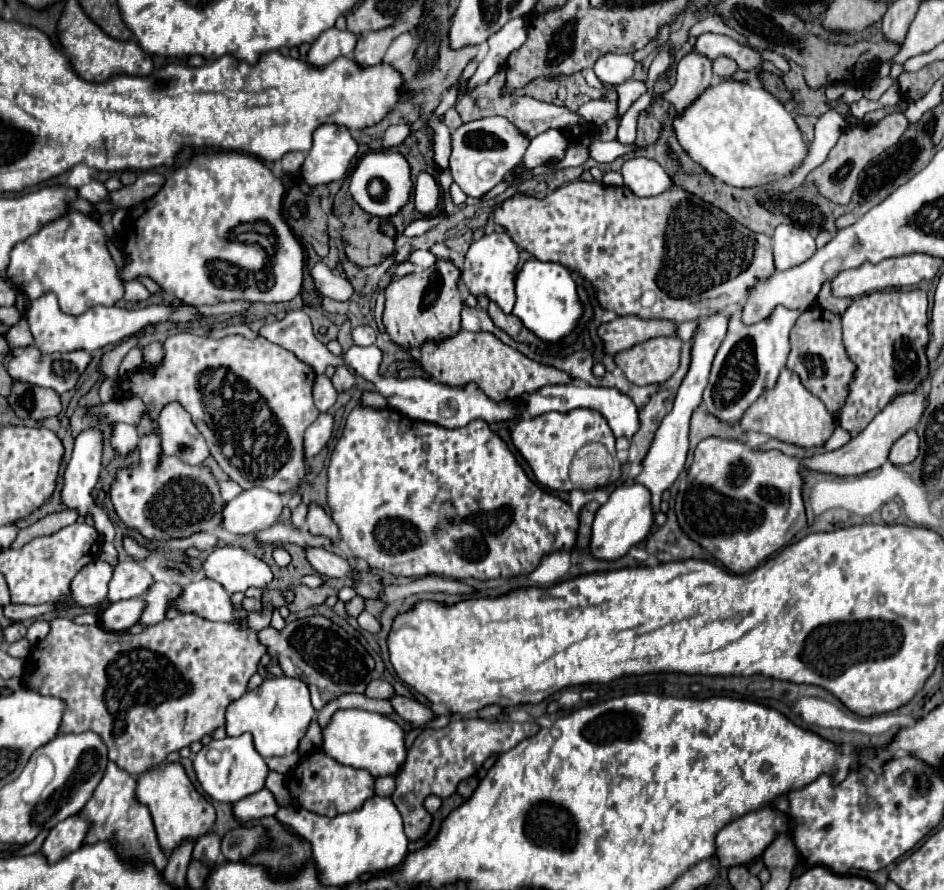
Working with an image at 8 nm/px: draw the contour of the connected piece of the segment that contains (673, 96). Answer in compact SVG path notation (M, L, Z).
M690 52L678 62L676 72L676 84L668 90L668 102L678 116L682 110L686 110L686 106L690 106L690 102L694 102L694 98L702 94L702 90L706 90L706 86L710 86L712 64L708 58Z

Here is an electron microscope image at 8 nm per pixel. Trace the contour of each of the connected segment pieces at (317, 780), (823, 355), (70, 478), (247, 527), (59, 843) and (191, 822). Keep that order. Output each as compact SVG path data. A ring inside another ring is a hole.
M316 752L300 760L300 764L286 778L288 790L292 794L292 802L320 816L338 816L346 812L354 812L362 808L366 798L372 798L374 792L374 776L366 770L356 770L350 766L338 764L326 752Z
M814 308L802 312L792 328L790 334L790 354L788 354L788 368L792 372L796 372L802 380L802 384L814 394L818 396L824 406L828 408L830 414L838 414L838 410L844 406L846 402L846 394L848 394L848 386L852 382L854 376L854 362L848 358L846 348L842 344L842 334L840 334L840 316L828 310L822 310L820 316L814 320Z
M88 428L84 432L80 432L76 436L76 446L74 446L74 452L72 452L72 458L66 466L66 474L64 474L64 488L62 488L62 500L68 508L72 510L78 510L82 516L86 514L92 514L94 518L94 526L98 530L98 534L102 536L104 542L112 542L114 540L114 526L112 522L108 520L106 512L94 504L94 498L92 498L92 488L96 486L98 482L98 474L100 474L100 468L102 468L102 450L104 450L104 436L102 436L102 430L100 428Z
M266 488L244 490L224 506L222 528L234 534L254 534L276 524L284 498Z
M74 814L74 816L68 816L66 820L58 822L48 838L44 840L44 846L42 846L42 854L46 856L46 860L52 864L52 862L58 862L60 858L68 856L70 852L78 850L82 844L84 844L84 838L90 830L90 822L86 818L82 818L80 814Z
M162 762L158 766L152 766L150 770L144 770L142 774L136 774L136 800L150 810L158 842L162 850L168 852L186 838L196 840L202 834L210 832L216 820L212 804L202 794L198 794L180 762Z

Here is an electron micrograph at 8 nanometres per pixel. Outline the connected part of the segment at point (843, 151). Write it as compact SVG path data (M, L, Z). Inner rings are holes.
M890 114L886 116L882 122L878 124L862 124L862 126L848 126L840 140L836 142L836 146L830 150L828 158L824 160L824 164L820 164L816 170L812 170L806 180L804 186L814 186L818 190L818 194L826 200L830 200L832 204L848 204L852 198L852 192L856 188L858 182L858 174L860 170L864 170L864 166L874 158L880 156L886 148L894 146L900 136L904 134L904 130L908 128L908 122L904 118L904 114Z

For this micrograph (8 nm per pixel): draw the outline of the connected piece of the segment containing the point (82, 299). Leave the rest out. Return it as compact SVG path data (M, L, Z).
M70 212L46 224L38 234L14 246L6 276L28 298L54 292L60 310L72 316L84 314L94 306L114 306L124 294L118 266L106 248L106 232L94 218L80 212Z

